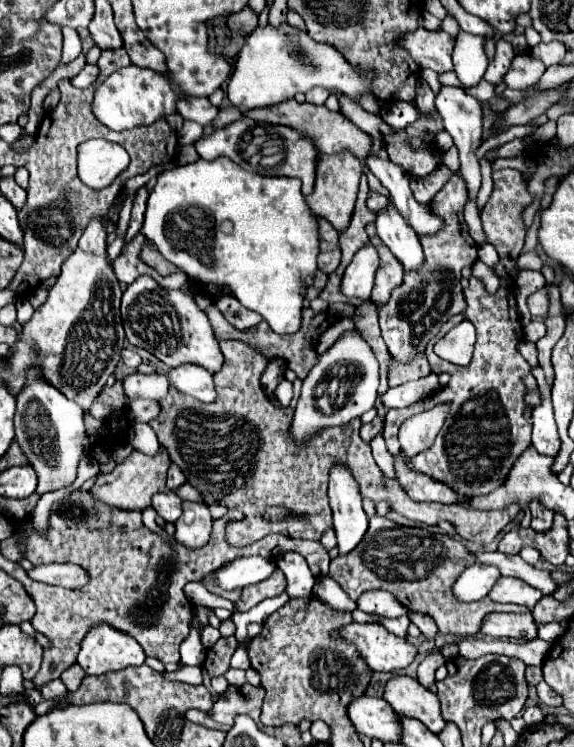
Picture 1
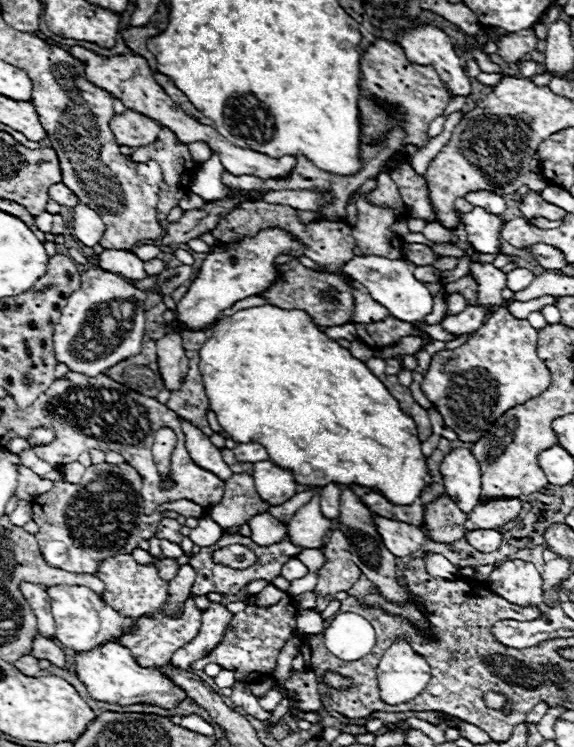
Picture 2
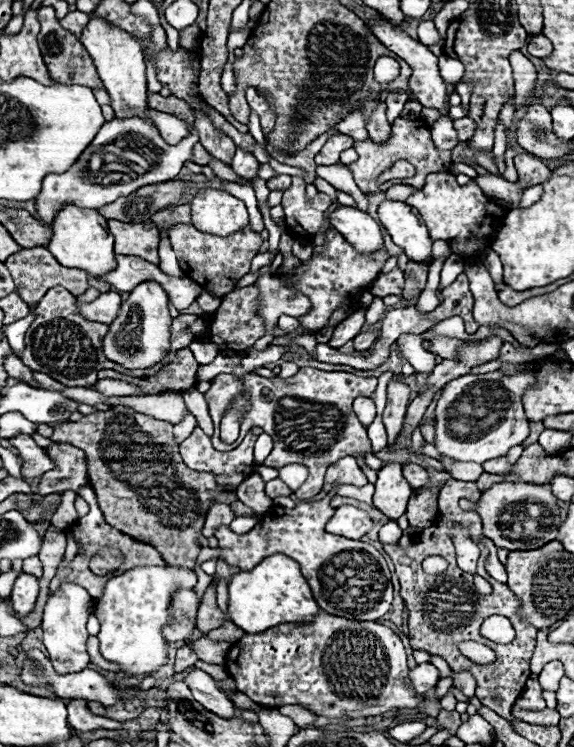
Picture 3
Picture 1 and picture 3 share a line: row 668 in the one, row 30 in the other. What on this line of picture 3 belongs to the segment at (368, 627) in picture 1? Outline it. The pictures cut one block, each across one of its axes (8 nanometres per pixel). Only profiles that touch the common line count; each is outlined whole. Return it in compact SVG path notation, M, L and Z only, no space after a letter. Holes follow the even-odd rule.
M378 18L378 20L380 20L378 26L370 26L370 24L368 24L368 28L374 32L374 36L376 36L388 50L392 50L392 52L398 54L402 60L406 60L406 64L414 70L414 74L410 76L410 82L408 82L412 96L414 96L418 102L422 102L422 106L442 110L442 114L450 118L450 114L448 114L448 108L450 108L448 90L446 90L446 82L442 80L440 70L438 70L438 58L428 50L428 46L424 46L424 44L412 40L400 26L394 26L392 22L388 22L388 20L384 20L384 18Z

